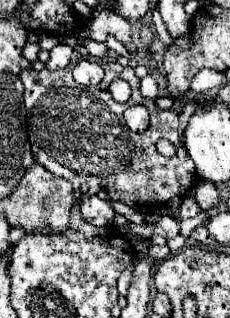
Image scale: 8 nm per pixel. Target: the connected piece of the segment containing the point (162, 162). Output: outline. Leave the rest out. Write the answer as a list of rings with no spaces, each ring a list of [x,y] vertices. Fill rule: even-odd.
[[[69,64],[63,70],[23,70],[21,72],[21,80],[25,84],[25,92],[23,92],[23,102],[29,114],[29,140],[31,140],[31,150],[35,160],[45,166],[51,174],[65,178],[73,184],[75,188],[75,198],[83,200],[85,196],[93,196],[99,192],[101,186],[107,186],[107,196],[113,202],[121,202],[125,206],[135,206],[141,208],[143,212],[149,210],[159,210],[157,206],[165,206],[169,200],[173,198],[185,198],[189,194],[189,190],[197,184],[197,176],[195,176],[195,164],[189,158],[189,154],[185,152],[185,146],[181,142],[179,136],[179,114],[175,110],[159,110],[155,100],[143,98],[139,92],[139,78],[135,76],[135,70],[131,66],[123,66],[119,72],[119,78],[123,78],[125,82],[131,84],[131,98],[129,102],[121,104],[115,102],[111,92],[109,92],[109,84],[111,80],[115,80],[115,64],[105,66],[105,78],[97,84],[97,86],[81,86],[75,82],[73,78],[73,64]],[[133,104],[145,104],[149,108],[151,114],[151,124],[149,128],[142,133],[131,132],[123,120],[123,112],[127,106]],[[159,138],[167,138],[176,148],[175,156],[163,156],[157,152],[157,140]],[[81,184],[87,184],[87,192],[81,192]]]

